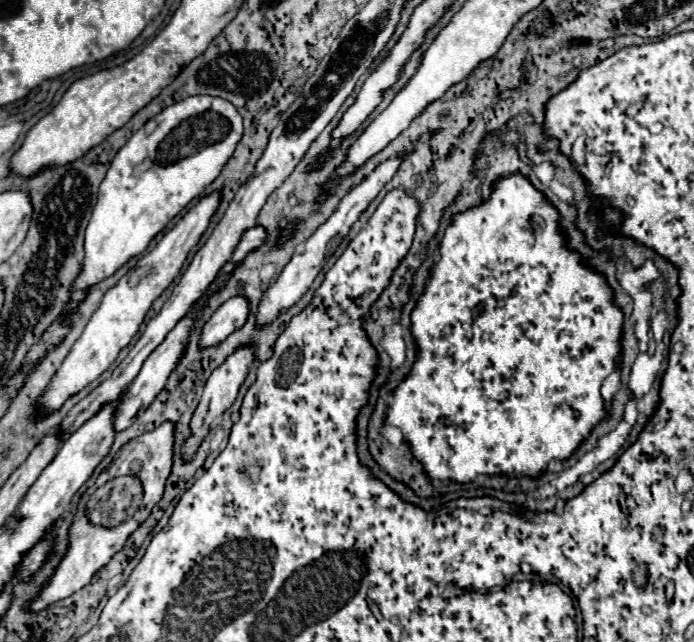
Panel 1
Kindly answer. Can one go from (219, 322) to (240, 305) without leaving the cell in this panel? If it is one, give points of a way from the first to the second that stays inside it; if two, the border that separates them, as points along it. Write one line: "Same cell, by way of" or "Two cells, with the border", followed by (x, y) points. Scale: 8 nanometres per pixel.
Same cell, by way of (226, 309)

